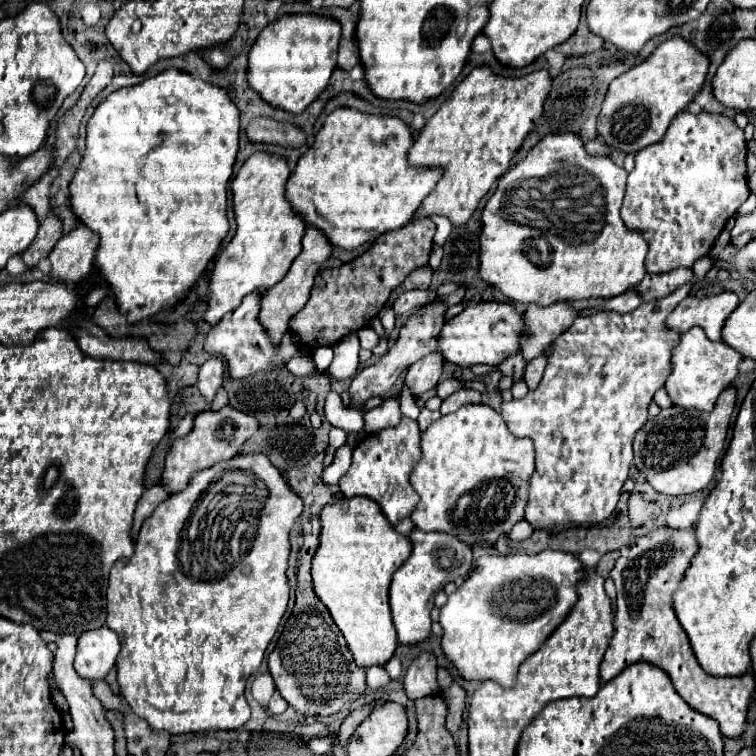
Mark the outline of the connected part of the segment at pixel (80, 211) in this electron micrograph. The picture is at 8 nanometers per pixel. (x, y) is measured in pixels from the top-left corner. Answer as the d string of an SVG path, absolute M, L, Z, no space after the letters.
M167 68L165 72L143 80L141 84L121 88L113 94L109 94L97 108L95 114L89 120L89 132L87 132L87 148L83 152L83 160L73 176L73 182L69 186L71 194L71 206L77 218L89 226L93 232L101 236L97 254L95 254L95 266L105 276L105 280L115 290L115 300L119 304L119 310L127 314L129 322L139 322L147 316L155 316L161 308L173 306L185 290L189 290L201 272L207 268L211 258L215 256L221 240L229 232L229 218L227 218L227 184L233 176L233 164L239 150L239 112L233 100L229 100L229 92L223 88L211 86L199 78L193 78L187 72L181 72L177 68Z

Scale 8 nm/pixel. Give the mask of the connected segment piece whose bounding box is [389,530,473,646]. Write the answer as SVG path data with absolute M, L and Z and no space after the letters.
M413 530L409 538L413 542L413 554L393 576L389 604L399 642L413 646L427 640L431 634L431 610L435 604L435 594L443 590L447 582L453 582L455 578L465 578L469 574L473 566L473 554L465 542L457 540L457 536Z

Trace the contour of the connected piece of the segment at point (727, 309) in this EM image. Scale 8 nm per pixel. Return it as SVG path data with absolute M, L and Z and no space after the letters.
M721 292L717 296L697 298L687 296L673 314L669 314L667 324L677 332L687 332L693 326L705 330L709 340L721 340L721 330L729 314L739 306L735 292Z

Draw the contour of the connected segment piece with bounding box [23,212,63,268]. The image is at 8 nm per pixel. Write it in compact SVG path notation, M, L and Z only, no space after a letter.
M49 212L49 216L39 224L39 232L35 236L35 242L31 242L31 246L23 252L23 260L29 268L37 266L37 262L41 258L47 258L49 252L53 250L53 246L57 244L57 240L63 236L61 232L61 220L57 220L57 216L53 216Z

